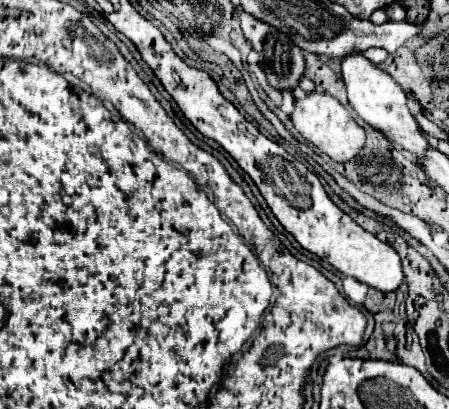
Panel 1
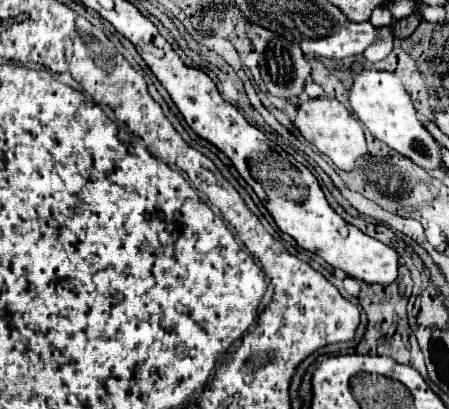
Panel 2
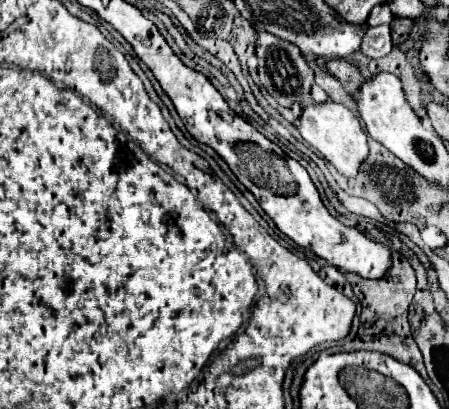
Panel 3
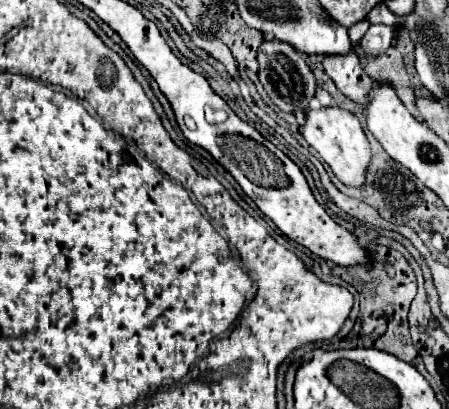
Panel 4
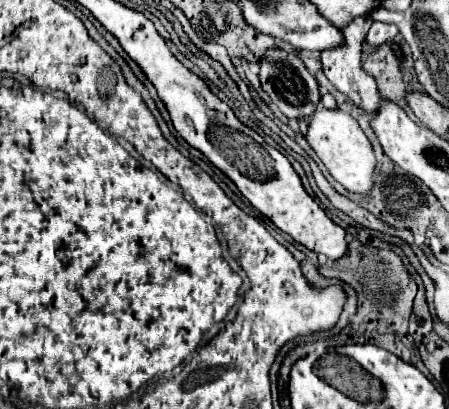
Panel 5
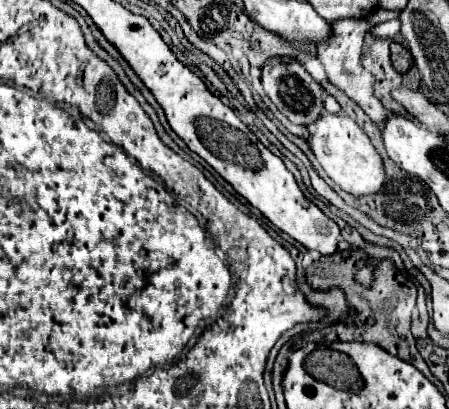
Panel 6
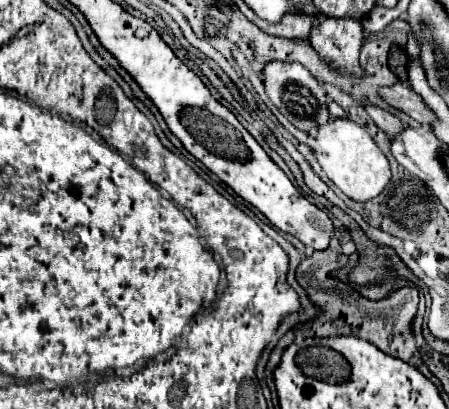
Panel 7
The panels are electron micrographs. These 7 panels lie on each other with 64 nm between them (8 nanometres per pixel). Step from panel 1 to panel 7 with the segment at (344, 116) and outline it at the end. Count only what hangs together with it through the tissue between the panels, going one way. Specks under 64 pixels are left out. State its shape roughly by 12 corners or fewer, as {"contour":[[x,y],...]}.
{"contour":[[350,118],[318,128],[316,160],[352,200],[390,182],[386,156]]}

